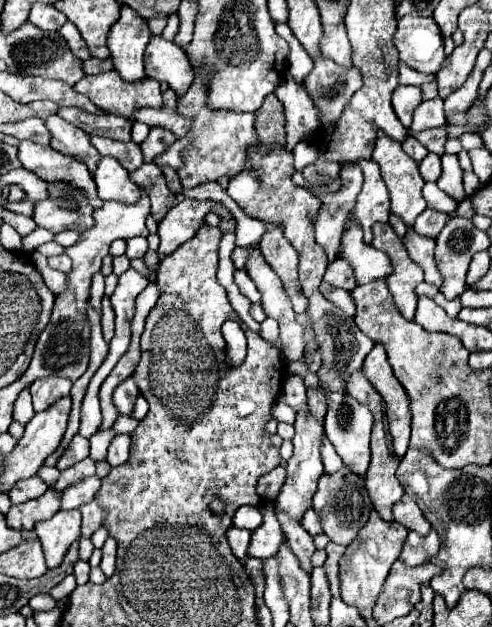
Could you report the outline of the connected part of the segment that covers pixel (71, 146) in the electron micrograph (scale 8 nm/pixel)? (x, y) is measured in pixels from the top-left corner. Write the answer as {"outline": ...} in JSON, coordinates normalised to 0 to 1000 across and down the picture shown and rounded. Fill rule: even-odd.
{"outline":[[[106,183],[98,190],[89,190],[98,209],[106,212],[106,234],[114,241],[122,241],[126,247],[150,250],[167,260],[179,263],[183,276],[191,276],[203,247],[195,244],[191,231],[183,231],[183,215],[175,215],[175,209],[159,206],[154,199],[142,199],[138,193],[126,193],[118,183]]]}

